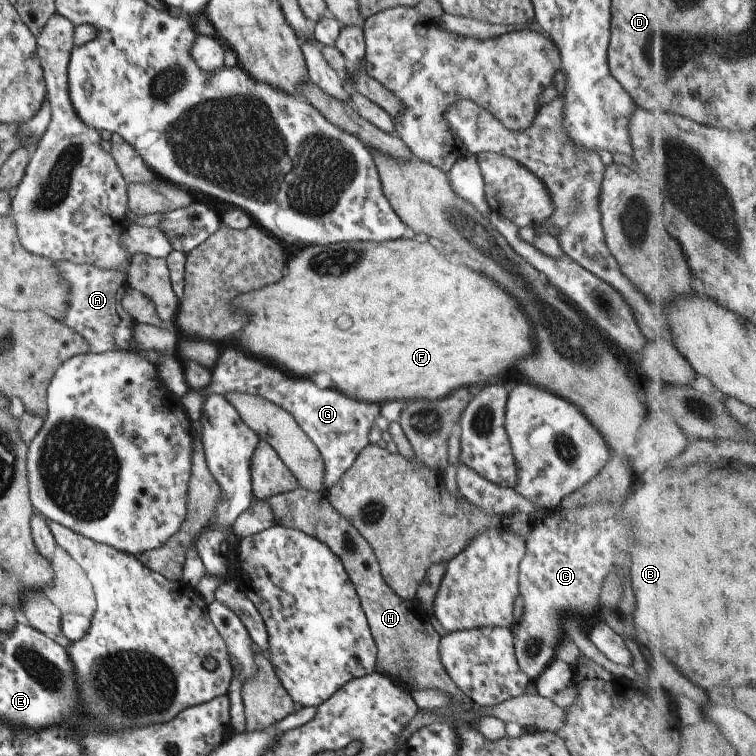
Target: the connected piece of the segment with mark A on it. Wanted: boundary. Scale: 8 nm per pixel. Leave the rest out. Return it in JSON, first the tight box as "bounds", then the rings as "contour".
{"bounds":[53,261,158,363],"contour":[[[59,261],[53,264],[62,281],[70,286],[68,307],[61,322],[76,330],[88,342],[89,352],[131,351],[145,357],[150,363],[158,362],[158,356],[153,351],[141,351],[132,344],[132,326],[135,322],[120,306],[120,298],[127,286],[125,273],[85,263],[78,265],[69,261]]]}

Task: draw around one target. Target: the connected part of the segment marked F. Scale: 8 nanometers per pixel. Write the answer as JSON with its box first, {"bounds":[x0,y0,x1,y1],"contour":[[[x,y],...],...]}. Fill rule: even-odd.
{"bounds":[231,236,533,404],"contour":[[[420,236],[413,239],[398,238],[381,242],[371,241],[350,242],[348,244],[337,243],[336,245],[309,245],[307,248],[303,248],[303,250],[299,250],[299,252],[297,252],[295,256],[289,260],[289,262],[286,262],[282,276],[285,276],[285,278],[280,277],[275,284],[269,283],[266,287],[261,287],[261,290],[249,291],[248,293],[237,295],[231,302],[231,304],[234,307],[237,307],[241,312],[245,311],[248,314],[248,322],[236,334],[234,342],[237,342],[237,346],[239,346],[239,349],[242,351],[245,351],[250,355],[255,354],[258,359],[263,358],[263,360],[267,363],[271,360],[271,362],[273,362],[273,366],[279,366],[279,368],[283,368],[285,372],[287,372],[287,366],[289,366],[289,372],[293,372],[295,376],[301,376],[301,372],[305,372],[305,376],[311,376],[311,374],[315,374],[315,372],[319,370],[319,364],[321,364],[321,368],[323,368],[323,370],[327,370],[327,376],[329,376],[329,378],[331,378],[331,382],[333,382],[331,386],[335,387],[337,390],[340,390],[343,394],[354,398],[355,400],[383,404],[393,400],[408,402],[412,401],[413,398],[427,398],[427,400],[440,399],[443,398],[445,394],[449,394],[449,392],[457,390],[457,388],[463,388],[463,386],[473,386],[473,384],[481,384],[481,382],[487,382],[489,378],[499,378],[499,376],[503,376],[503,374],[505,374],[505,372],[507,372],[507,370],[509,370],[509,368],[511,368],[517,360],[521,360],[521,358],[525,358],[527,354],[531,354],[531,352],[533,352],[533,346],[531,346],[531,326],[529,326],[527,316],[519,310],[519,306],[517,306],[518,302],[508,292],[505,292],[493,279],[485,276],[481,271],[473,270],[472,267],[469,267],[467,264],[461,263],[460,260],[457,260],[457,258],[455,258],[450,252],[437,250],[437,247],[433,246],[428,239],[423,239]]]}

